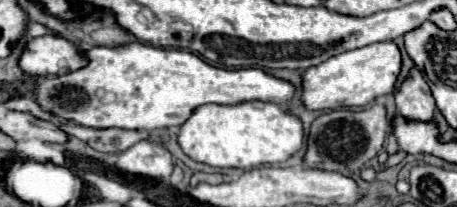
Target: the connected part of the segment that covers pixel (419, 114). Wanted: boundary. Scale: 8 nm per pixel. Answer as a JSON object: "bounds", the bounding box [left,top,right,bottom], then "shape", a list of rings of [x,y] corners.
{"bounds":[396,68,436,122],"shape":[[[412,68],[410,78],[396,92],[396,110],[408,122],[432,122],[436,104],[418,68]]]}

